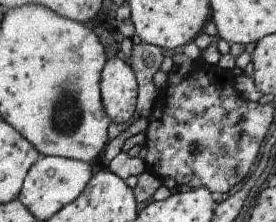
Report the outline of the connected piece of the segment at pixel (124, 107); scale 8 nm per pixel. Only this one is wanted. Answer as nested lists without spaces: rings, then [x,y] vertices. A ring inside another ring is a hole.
[[[117,57],[107,59],[101,73],[101,100],[111,121],[129,122],[137,108],[138,94],[130,64]]]

